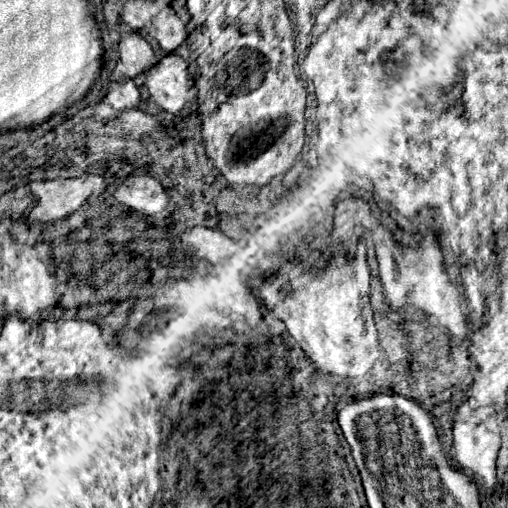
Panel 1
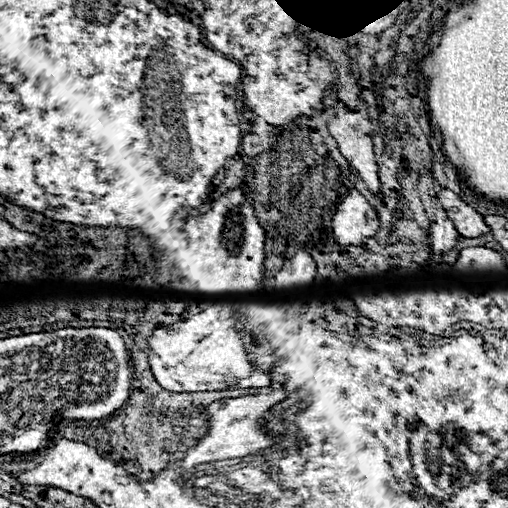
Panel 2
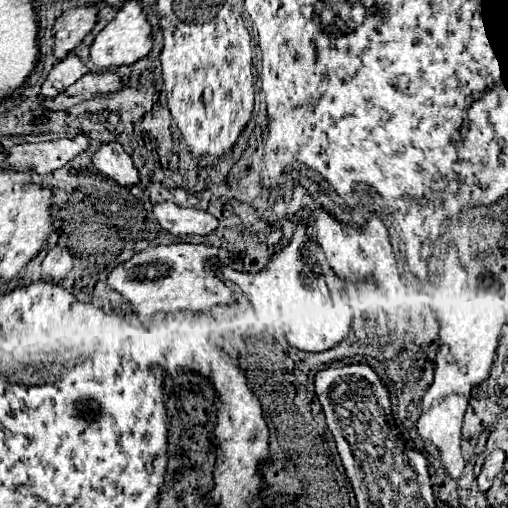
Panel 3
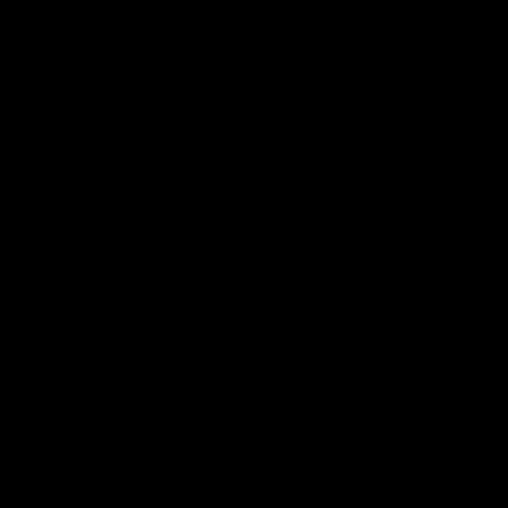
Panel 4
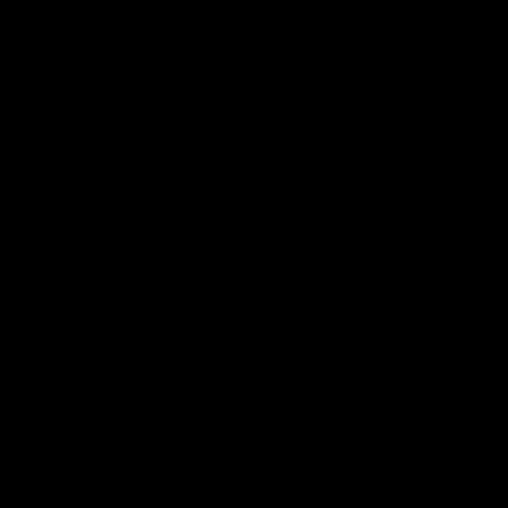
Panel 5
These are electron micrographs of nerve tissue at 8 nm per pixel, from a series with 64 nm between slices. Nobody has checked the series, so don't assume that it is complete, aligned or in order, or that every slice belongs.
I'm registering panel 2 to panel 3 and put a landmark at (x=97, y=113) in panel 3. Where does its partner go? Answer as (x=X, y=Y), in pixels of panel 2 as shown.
(x=406, y=228)

